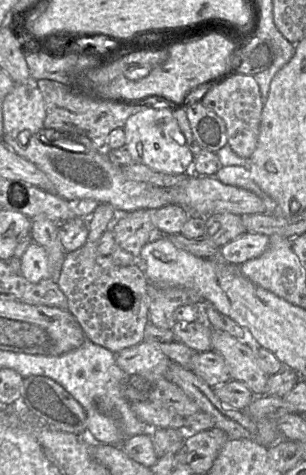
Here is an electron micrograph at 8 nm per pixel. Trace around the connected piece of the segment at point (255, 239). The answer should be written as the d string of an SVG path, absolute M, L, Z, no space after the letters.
M246 232L220 247L219 252L229 263L240 265L247 260L261 256L268 248L269 236Z

